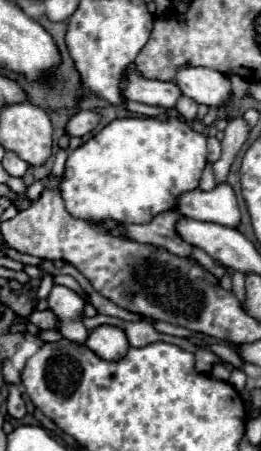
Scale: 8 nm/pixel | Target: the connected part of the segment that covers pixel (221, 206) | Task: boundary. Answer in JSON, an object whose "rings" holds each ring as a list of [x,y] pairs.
{"rings":[[[217,184],[211,192],[191,190],[181,194],[179,212],[201,222],[215,222],[227,228],[237,228],[241,214],[235,192],[229,184]]]}

